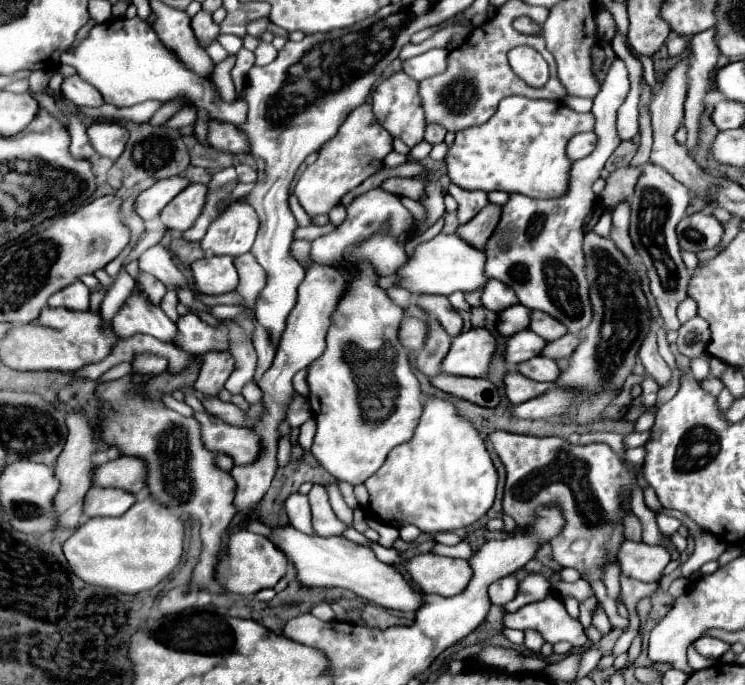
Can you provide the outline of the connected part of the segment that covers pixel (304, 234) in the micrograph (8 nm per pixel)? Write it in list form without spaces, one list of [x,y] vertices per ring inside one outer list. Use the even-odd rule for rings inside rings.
[[[310,224],[310,226],[306,226],[306,228],[298,226],[298,230],[296,230],[296,238],[304,238],[304,240],[316,240],[318,236],[328,234],[328,232],[332,232],[332,224],[326,224],[326,226],[316,226],[316,224]]]

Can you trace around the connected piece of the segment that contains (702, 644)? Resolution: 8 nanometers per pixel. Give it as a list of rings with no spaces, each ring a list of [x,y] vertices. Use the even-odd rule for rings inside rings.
[[[708,636],[696,640],[694,646],[696,646],[696,650],[698,650],[702,656],[714,658],[714,660],[718,660],[718,658],[728,650],[728,644],[726,644],[726,642],[718,640],[718,638],[708,638]]]

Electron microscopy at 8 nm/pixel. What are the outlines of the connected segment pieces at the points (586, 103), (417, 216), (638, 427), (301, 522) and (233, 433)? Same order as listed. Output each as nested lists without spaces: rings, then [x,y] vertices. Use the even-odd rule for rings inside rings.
[[[567,95],[564,99],[564,104],[566,104],[566,106],[572,108],[576,112],[586,113],[591,111],[593,100],[589,98]]]
[[[404,196],[399,197],[402,204],[410,211],[415,220],[424,221],[426,219],[426,211],[419,202]]]
[[[656,408],[652,412],[644,412],[638,418],[638,422],[634,424],[634,432],[648,432],[654,426],[654,412],[656,412]]]
[[[290,494],[286,500],[284,500],[284,510],[288,514],[288,522],[290,526],[294,526],[296,530],[304,532],[304,534],[314,534],[314,528],[312,528],[312,512],[310,512],[310,504],[308,504],[308,498],[304,494]]]
[[[196,412],[194,418],[200,424],[206,450],[214,454],[228,454],[234,464],[248,464],[248,460],[256,456],[256,436],[252,436],[246,428],[230,426],[208,412]]]

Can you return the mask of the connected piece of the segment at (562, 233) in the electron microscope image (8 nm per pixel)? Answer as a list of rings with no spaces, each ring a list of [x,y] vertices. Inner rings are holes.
[[[616,58],[606,74],[600,92],[594,98],[592,114],[596,116],[596,150],[576,160],[572,166],[570,188],[564,196],[552,200],[532,200],[524,194],[512,194],[508,204],[502,208],[502,220],[498,222],[494,234],[486,244],[486,274],[508,284],[522,306],[530,310],[542,310],[556,320],[564,322],[568,332],[578,334],[592,320],[592,306],[588,300],[588,282],[584,280],[584,218],[596,204],[596,194],[592,192],[592,182],[600,178],[600,170],[606,160],[622,142],[616,132],[616,112],[630,90],[628,70],[622,58]]]

